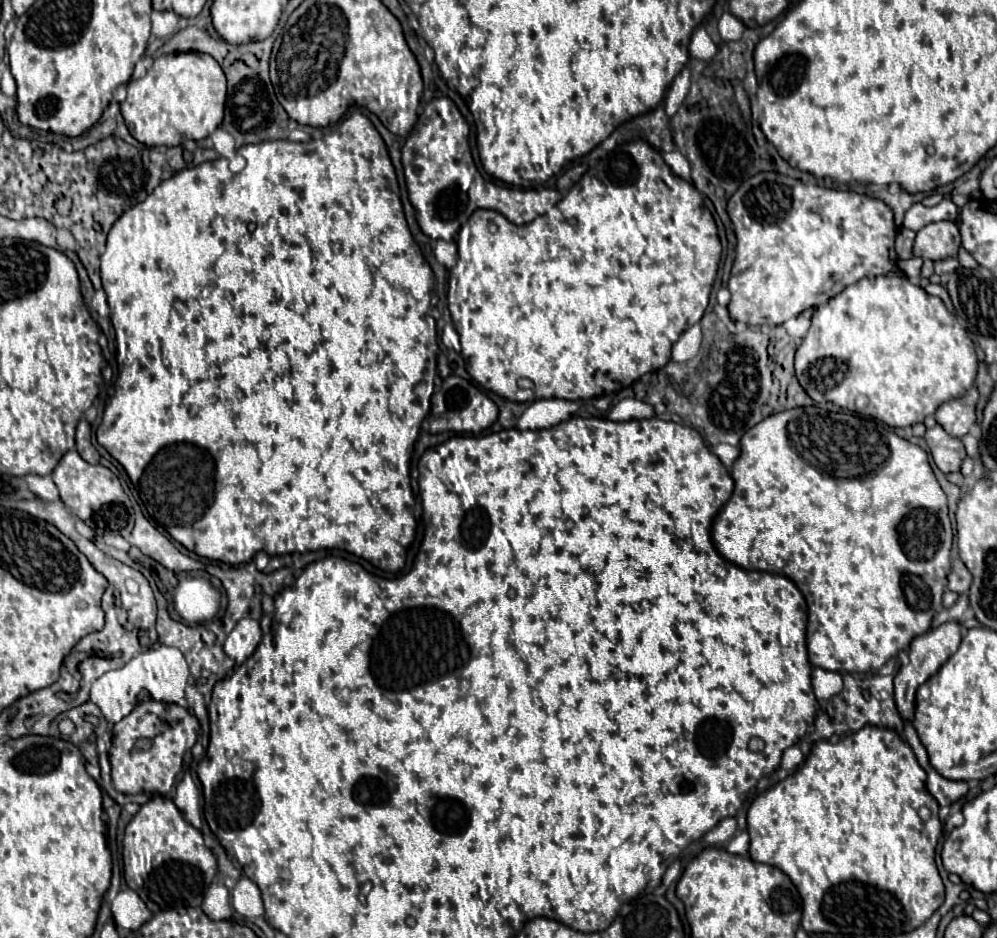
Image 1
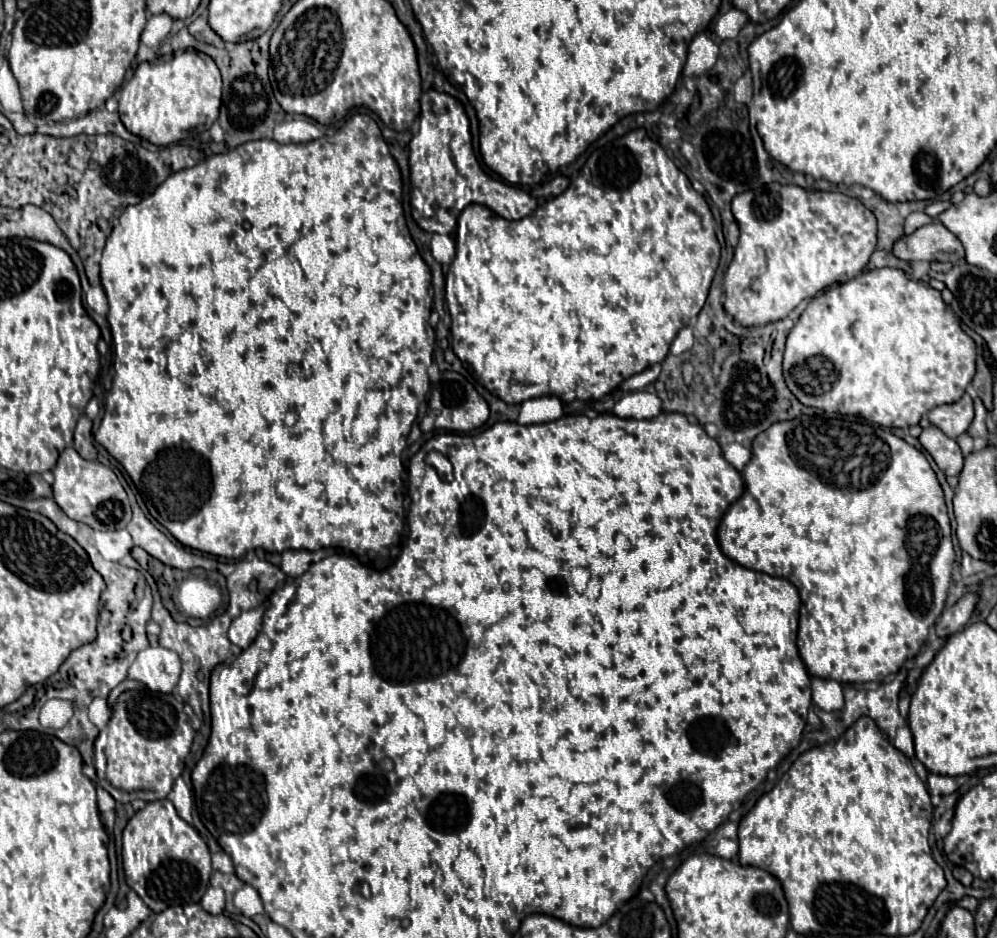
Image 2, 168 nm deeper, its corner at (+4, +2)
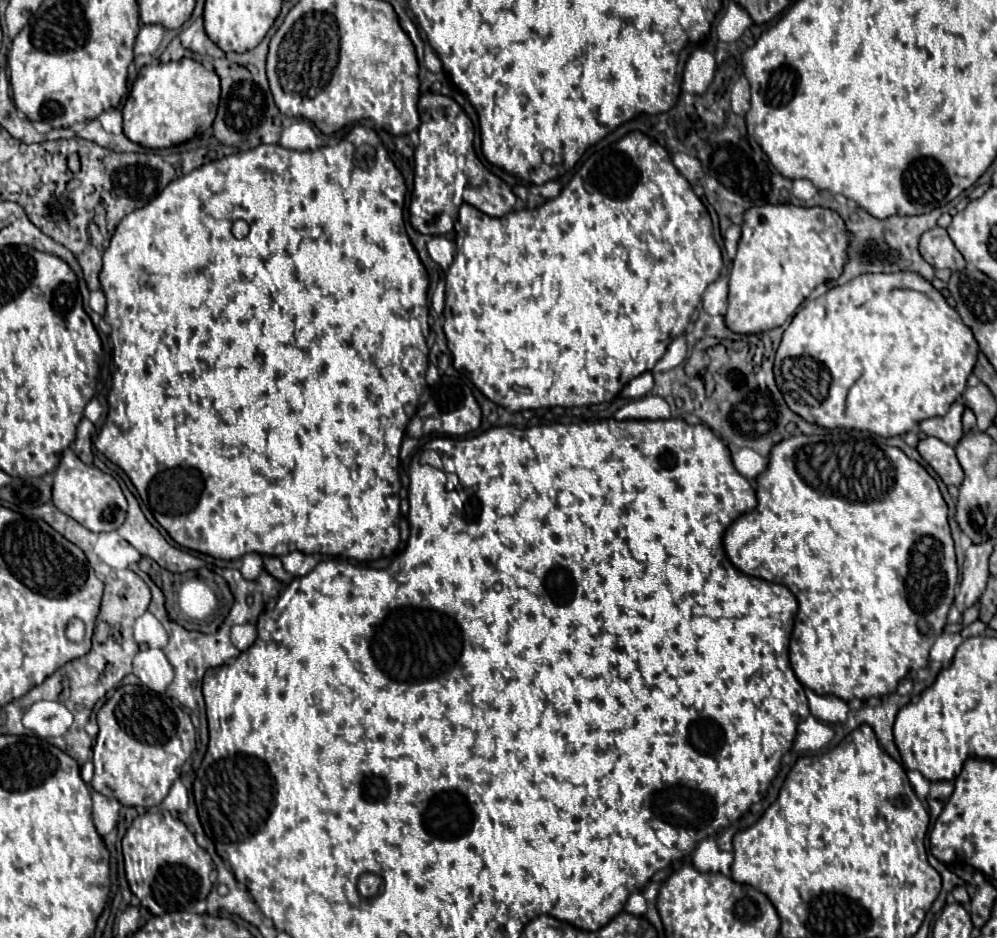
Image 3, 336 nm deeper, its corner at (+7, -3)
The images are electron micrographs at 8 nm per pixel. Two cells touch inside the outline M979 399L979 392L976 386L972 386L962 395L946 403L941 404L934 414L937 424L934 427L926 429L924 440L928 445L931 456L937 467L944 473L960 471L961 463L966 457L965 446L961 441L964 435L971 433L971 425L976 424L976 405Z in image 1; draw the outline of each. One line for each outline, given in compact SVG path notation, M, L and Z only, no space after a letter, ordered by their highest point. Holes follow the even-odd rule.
M972 386L962 397L941 404L934 414L937 424L953 437L962 438L971 433L969 427L977 425L975 411L978 399L978 389Z
M941 425L926 429L924 440L937 467L944 473L960 471L966 457L965 446L961 438L949 435Z

